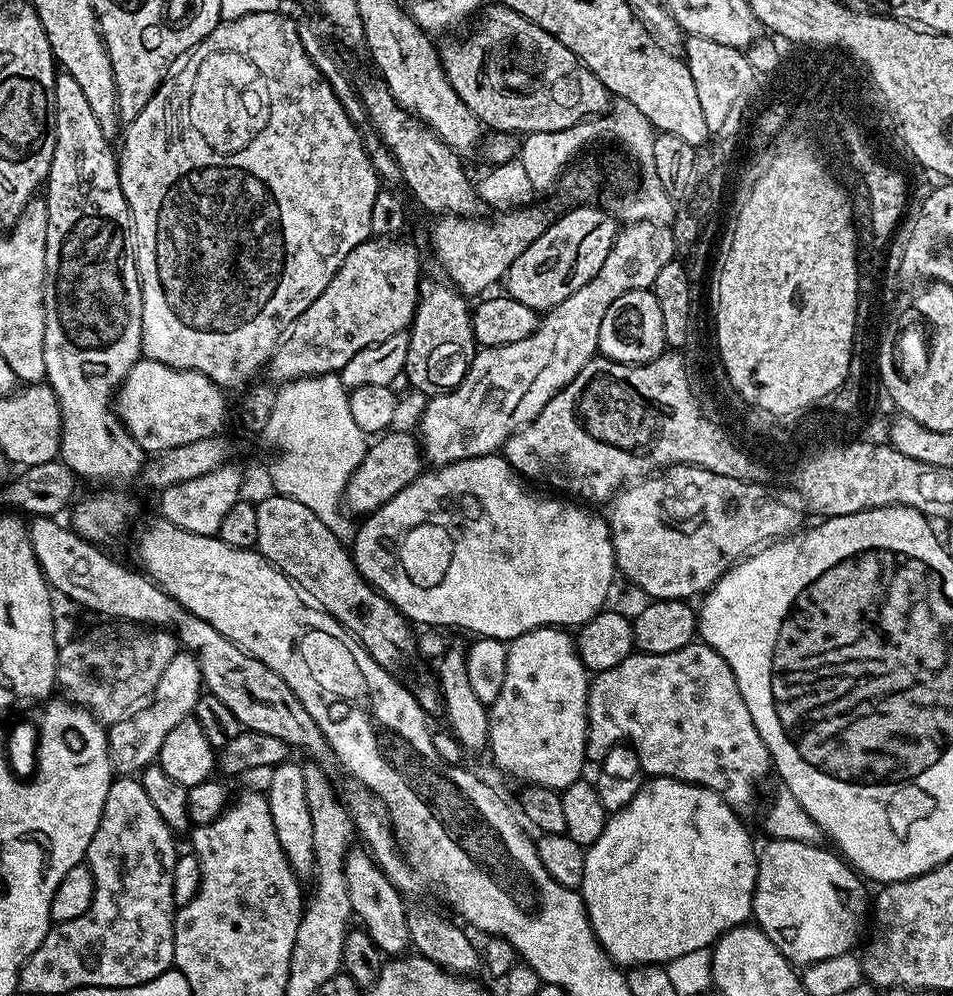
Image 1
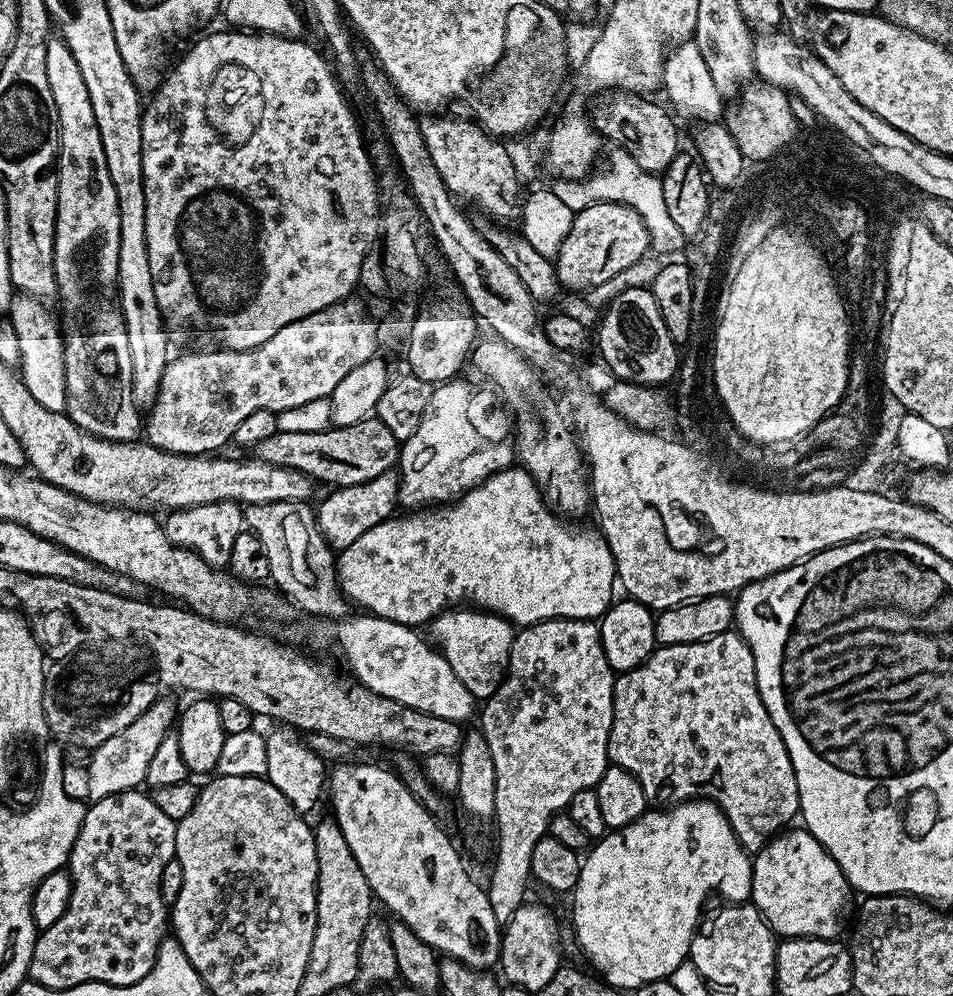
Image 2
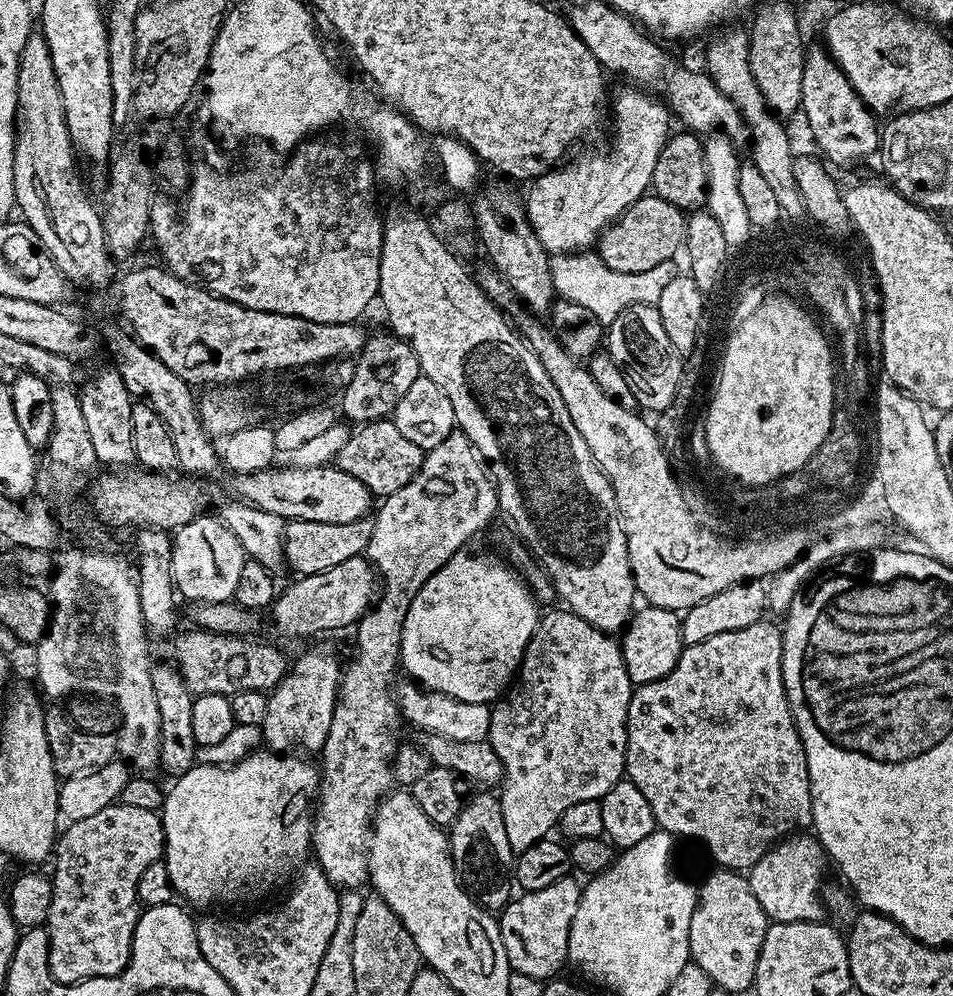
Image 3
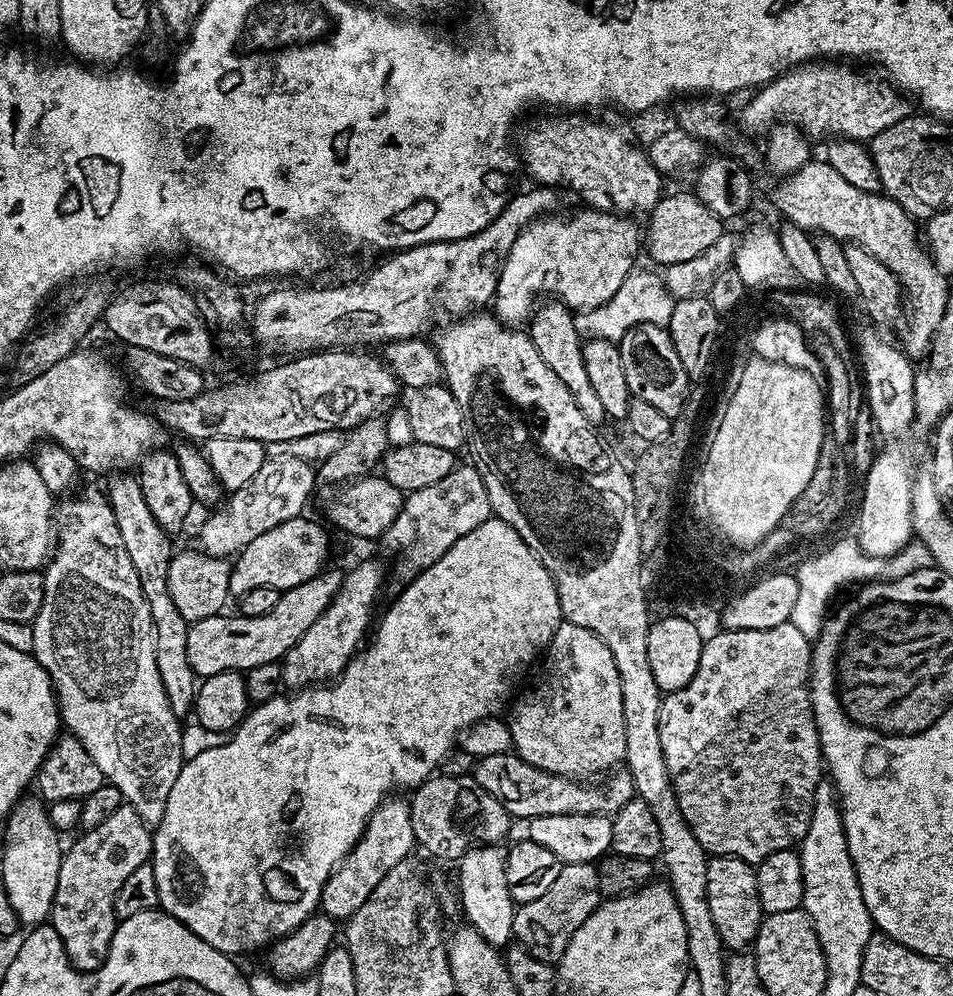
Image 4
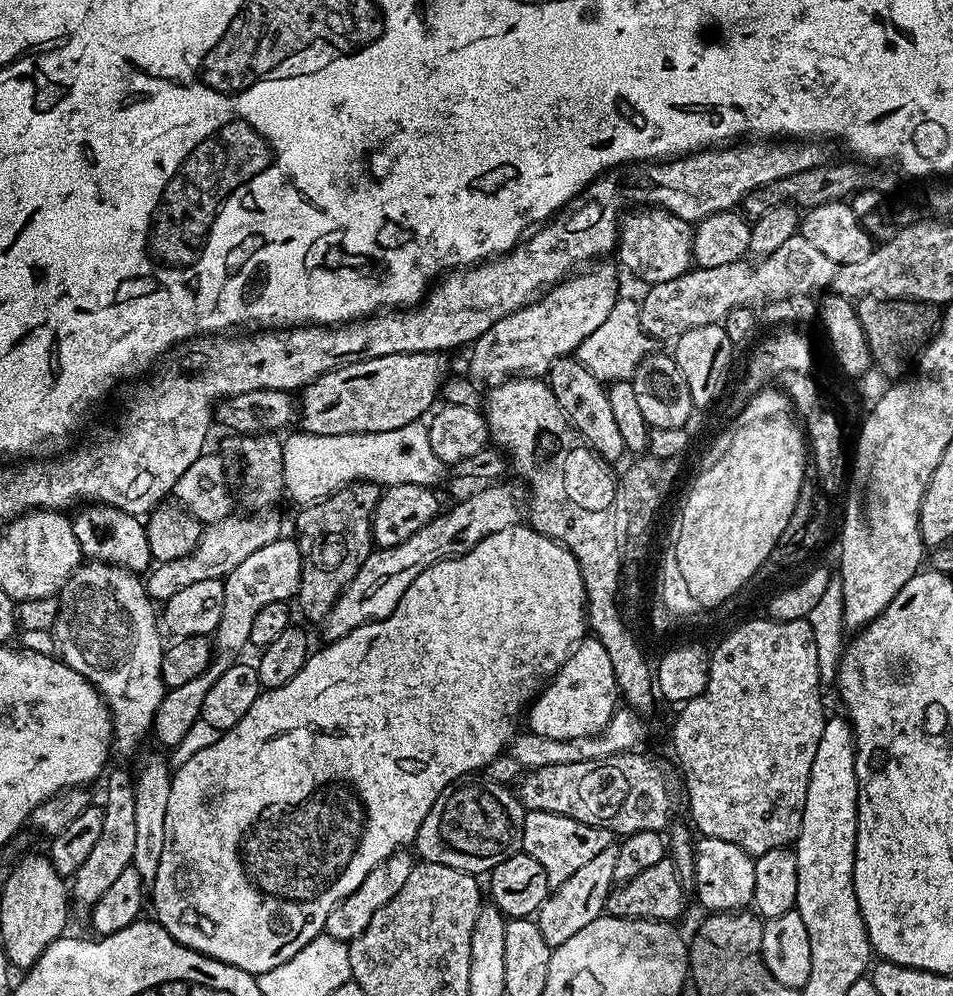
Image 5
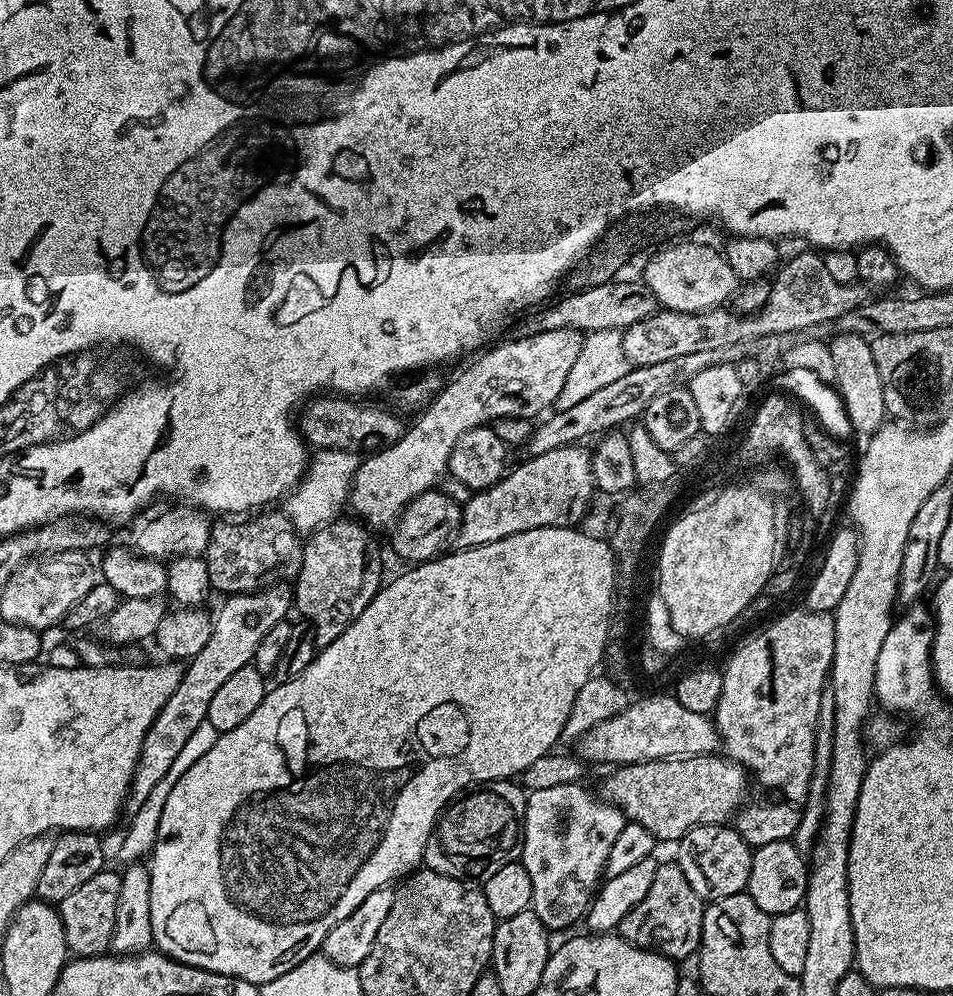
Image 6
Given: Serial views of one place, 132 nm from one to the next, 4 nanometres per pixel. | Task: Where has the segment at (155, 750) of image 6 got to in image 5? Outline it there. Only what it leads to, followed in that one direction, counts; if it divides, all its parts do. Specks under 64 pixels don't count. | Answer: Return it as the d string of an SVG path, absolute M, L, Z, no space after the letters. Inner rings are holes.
M281 538L270 542L270 546L262 546L262 550L254 550L250 558L243 559L228 576L224 577L222 618L214 633L214 644L219 651L215 653L206 671L198 674L198 678L190 678L190 682L165 691L152 723L151 735L154 740L156 736L158 743L168 744L167 746L175 746L182 742L190 726L200 719L202 702L206 702L206 693L210 691L210 686L214 686L214 682L218 682L222 673L234 663L234 656L228 652L240 652L243 648L249 647L250 625L254 623L254 614L258 614L258 610L262 610L262 606L270 602L291 601L300 588L301 578L300 545L292 538ZM219 647L224 652L220 652ZM112 772L108 776L108 793L104 796L102 807L102 835L98 842L92 844L89 856L82 866L78 866L76 875L70 880L70 900L80 912L87 913L106 894L106 890L122 874L122 870L130 867L134 858L135 823L134 823L134 783L133 773Z

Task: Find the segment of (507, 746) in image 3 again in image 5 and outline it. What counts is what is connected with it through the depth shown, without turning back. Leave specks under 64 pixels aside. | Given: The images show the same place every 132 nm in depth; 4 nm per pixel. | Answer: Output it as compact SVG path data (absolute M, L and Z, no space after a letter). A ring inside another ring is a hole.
M585 638L577 643L563 666L541 688L540 695L527 705L527 727L546 738L573 740L599 732L617 710L618 689L610 654L606 654L606 646L602 646L600 640Z

